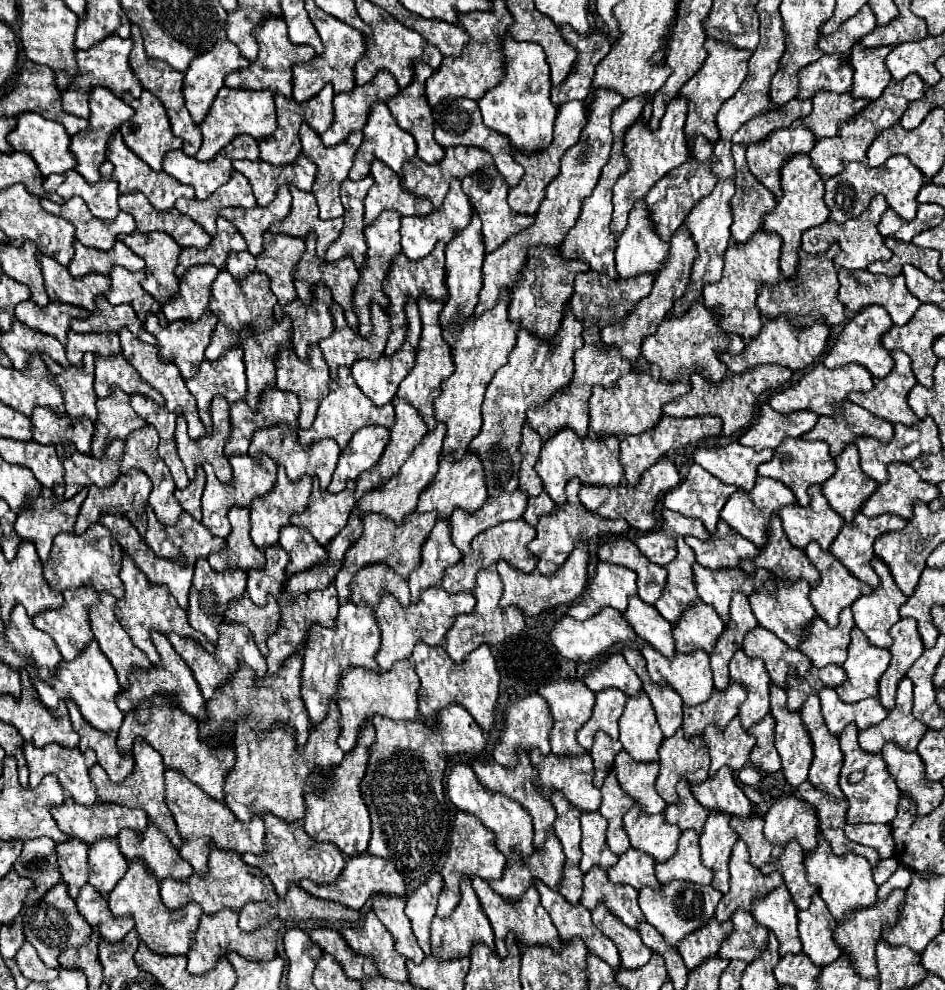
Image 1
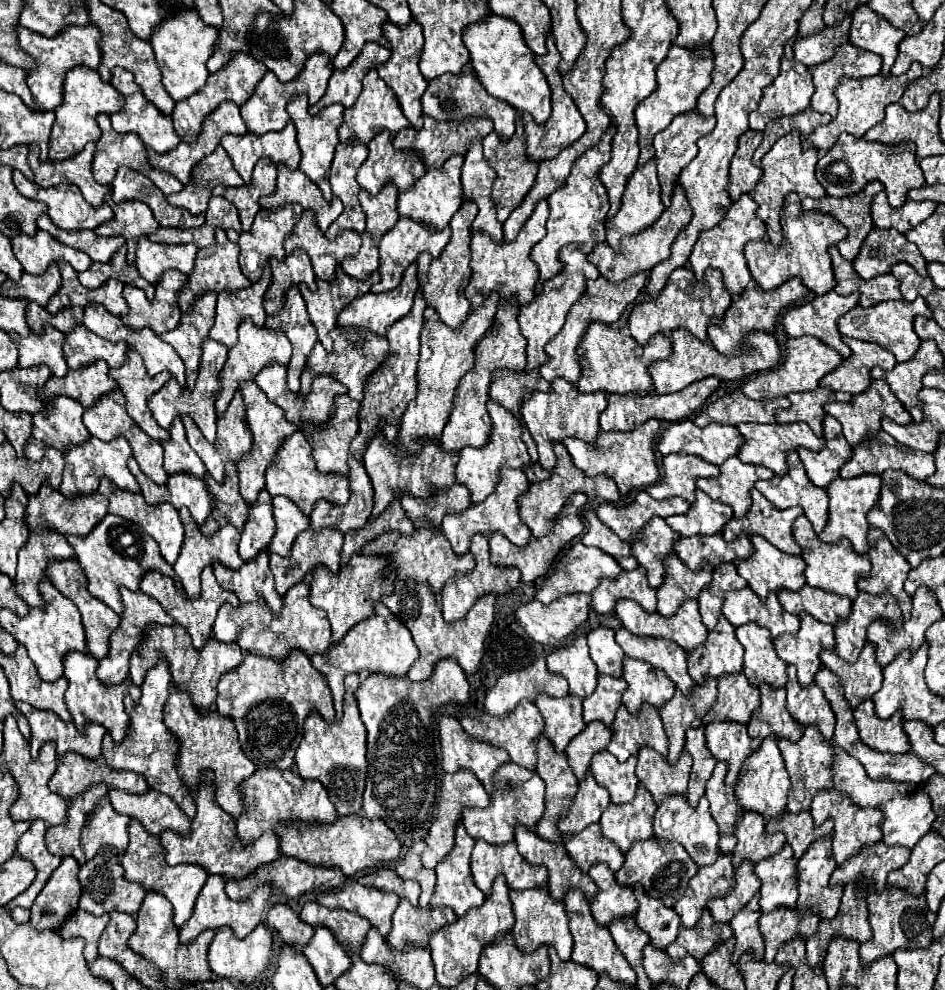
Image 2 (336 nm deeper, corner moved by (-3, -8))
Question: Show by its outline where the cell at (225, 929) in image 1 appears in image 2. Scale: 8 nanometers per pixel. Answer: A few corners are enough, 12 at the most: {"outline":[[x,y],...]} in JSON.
{"outline":[[211,874],[181,944],[201,930],[231,926],[245,938],[265,920],[271,888],[263,884],[241,902],[229,900],[221,876]]}

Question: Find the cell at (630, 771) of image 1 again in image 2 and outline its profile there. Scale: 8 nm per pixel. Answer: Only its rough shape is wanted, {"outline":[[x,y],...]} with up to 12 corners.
{"outline":[[649,704],[631,714],[621,706],[607,750],[625,762],[641,746],[667,756],[659,712]]}

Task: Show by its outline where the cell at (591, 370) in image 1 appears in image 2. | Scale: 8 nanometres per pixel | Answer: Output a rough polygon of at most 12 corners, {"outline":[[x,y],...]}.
{"outline":[[637,272],[621,282],[587,280],[565,326],[545,346],[539,368],[551,382],[577,384],[577,346],[589,322],[617,322],[645,286]]}

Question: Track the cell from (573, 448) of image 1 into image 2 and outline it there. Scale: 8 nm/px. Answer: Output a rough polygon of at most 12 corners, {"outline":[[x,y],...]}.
{"outline":[[565,378],[521,402],[539,464],[555,466],[553,442],[593,442],[605,392],[583,394]]}

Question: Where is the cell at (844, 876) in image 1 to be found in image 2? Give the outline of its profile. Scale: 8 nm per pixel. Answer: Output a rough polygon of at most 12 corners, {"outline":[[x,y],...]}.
{"outline":[[819,790],[815,824],[835,820],[841,864],[883,838],[879,808],[861,808],[839,790]]}

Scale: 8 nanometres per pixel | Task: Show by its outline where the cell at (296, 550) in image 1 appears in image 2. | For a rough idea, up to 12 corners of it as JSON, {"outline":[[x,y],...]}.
{"outline":[[275,496],[275,536],[269,552],[289,556],[309,518],[285,496]]}

